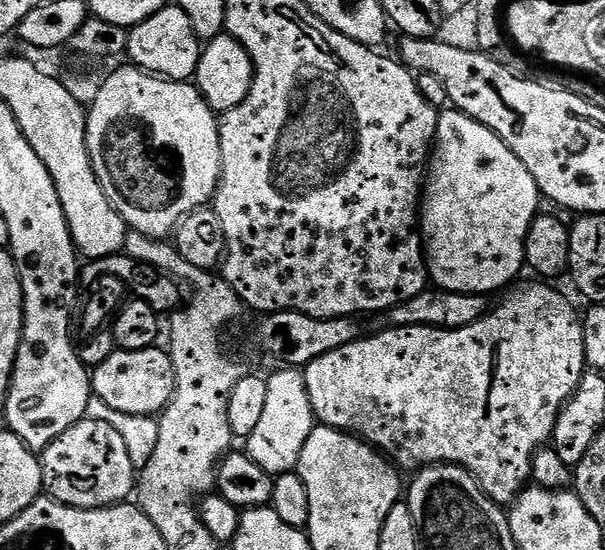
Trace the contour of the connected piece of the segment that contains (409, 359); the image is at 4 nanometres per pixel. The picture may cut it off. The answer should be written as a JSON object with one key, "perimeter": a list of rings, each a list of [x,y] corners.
{"perimeter":[[[537,283],[541,285],[529,285],[526,289],[517,289],[501,306],[490,308],[489,312],[484,317],[480,317],[475,323],[471,323],[467,327],[459,327],[458,329],[436,329],[435,327],[427,327],[426,325],[402,325],[400,327],[389,327],[384,331],[386,333],[377,333],[374,337],[368,335],[362,336],[360,339],[347,343],[347,347],[339,347],[335,351],[327,351],[327,355],[319,355],[319,359],[315,359],[309,365],[304,366],[303,372],[305,375],[305,382],[307,383],[307,395],[311,399],[311,407],[313,408],[313,416],[322,426],[329,426],[331,428],[344,430],[348,434],[354,434],[364,442],[368,442],[374,449],[380,451],[386,458],[395,459],[398,466],[406,465],[410,471],[416,471],[426,465],[460,465],[469,473],[472,473],[476,481],[481,485],[481,490],[486,493],[492,501],[496,501],[502,507],[512,506],[513,502],[521,496],[522,489],[530,484],[531,478],[535,473],[535,458],[541,452],[543,446],[552,438],[555,430],[557,430],[557,420],[561,418],[561,410],[568,405],[574,393],[577,392],[581,378],[587,372],[585,364],[585,326],[583,324],[582,314],[577,314],[577,309],[560,293],[557,289],[552,289],[552,284]]]}

